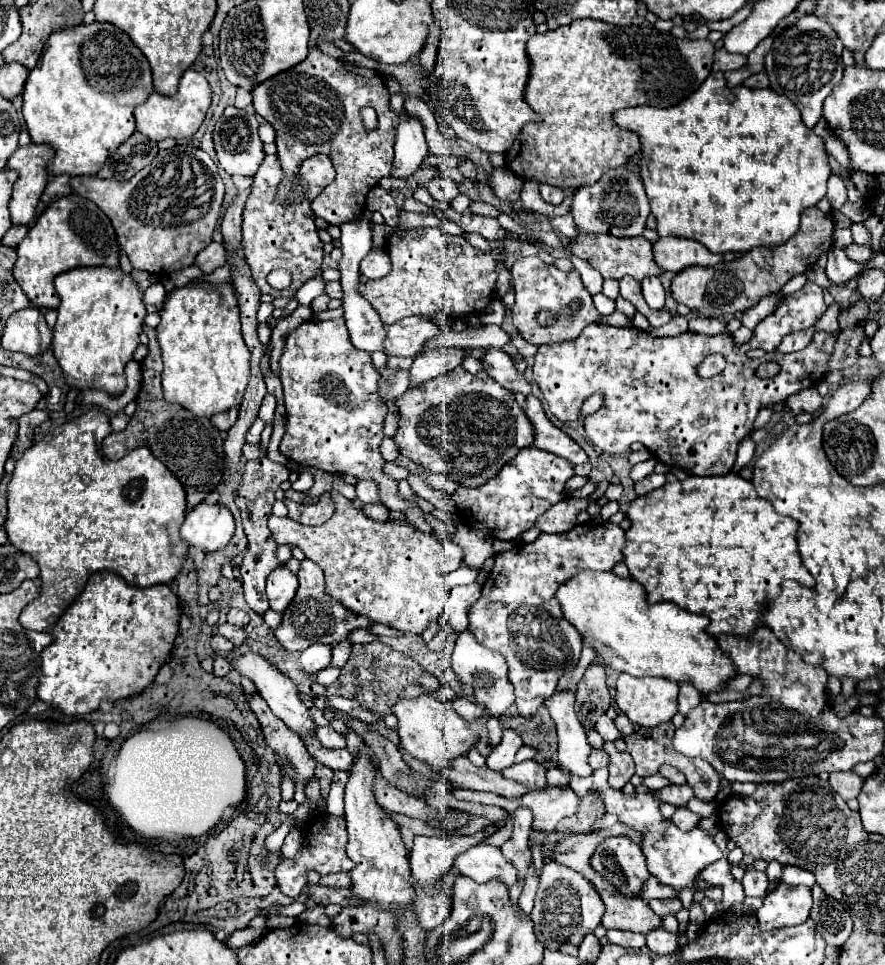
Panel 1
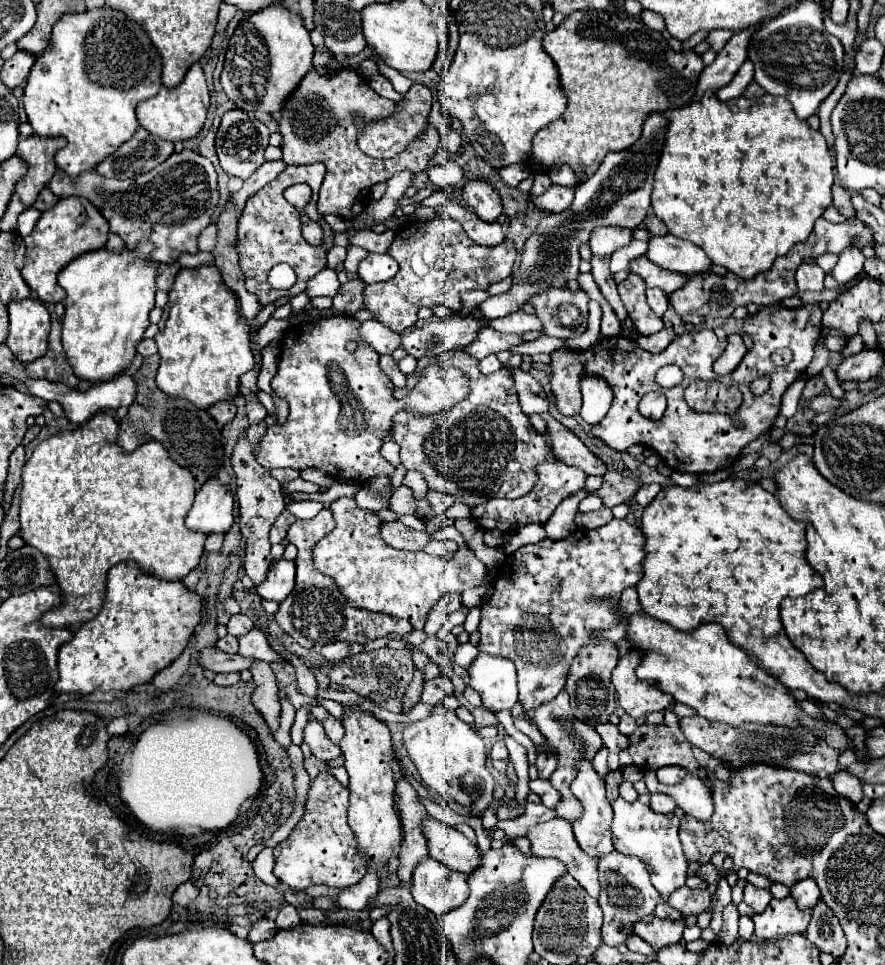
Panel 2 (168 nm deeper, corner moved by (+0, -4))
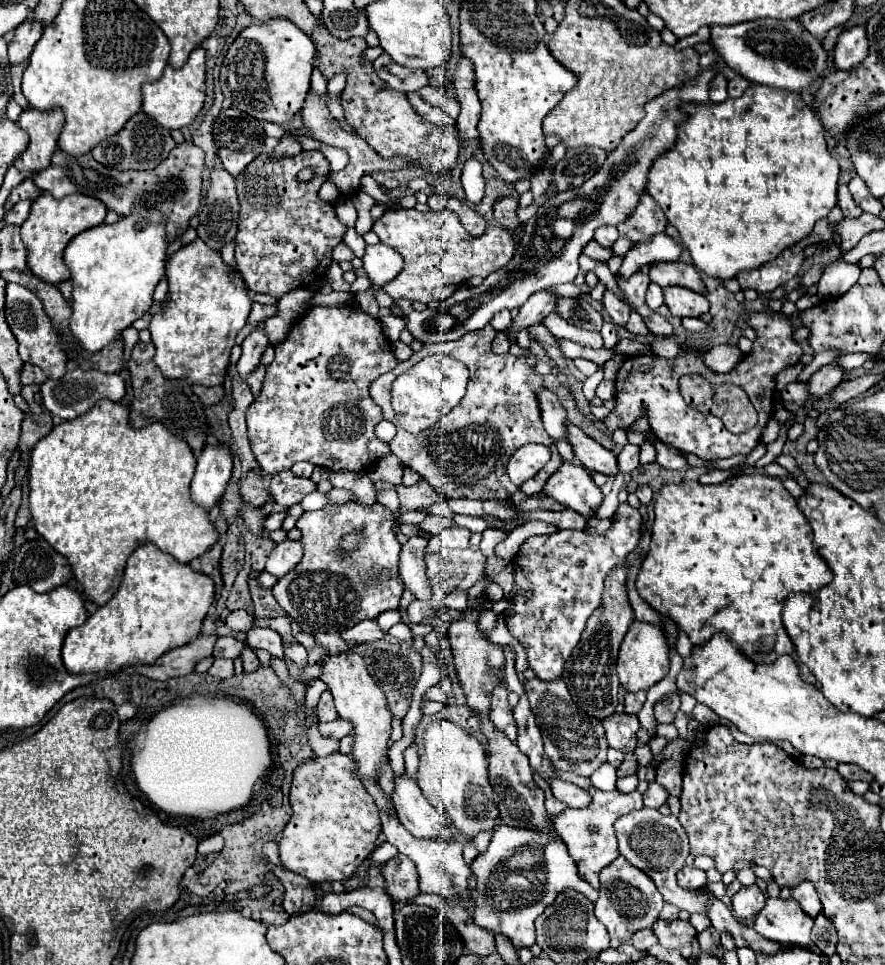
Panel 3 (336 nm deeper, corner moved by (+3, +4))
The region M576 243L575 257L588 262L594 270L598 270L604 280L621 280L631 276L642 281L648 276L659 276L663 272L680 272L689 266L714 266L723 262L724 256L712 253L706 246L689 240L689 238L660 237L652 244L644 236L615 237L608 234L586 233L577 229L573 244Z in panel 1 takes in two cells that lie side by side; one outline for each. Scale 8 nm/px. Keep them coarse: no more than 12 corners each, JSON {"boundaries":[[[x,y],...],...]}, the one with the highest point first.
{"boundaries":[[[577,229],[575,257],[604,280],[659,276],[644,236]],[[660,237],[653,259],[661,273],[714,266],[724,256],[689,238]]]}

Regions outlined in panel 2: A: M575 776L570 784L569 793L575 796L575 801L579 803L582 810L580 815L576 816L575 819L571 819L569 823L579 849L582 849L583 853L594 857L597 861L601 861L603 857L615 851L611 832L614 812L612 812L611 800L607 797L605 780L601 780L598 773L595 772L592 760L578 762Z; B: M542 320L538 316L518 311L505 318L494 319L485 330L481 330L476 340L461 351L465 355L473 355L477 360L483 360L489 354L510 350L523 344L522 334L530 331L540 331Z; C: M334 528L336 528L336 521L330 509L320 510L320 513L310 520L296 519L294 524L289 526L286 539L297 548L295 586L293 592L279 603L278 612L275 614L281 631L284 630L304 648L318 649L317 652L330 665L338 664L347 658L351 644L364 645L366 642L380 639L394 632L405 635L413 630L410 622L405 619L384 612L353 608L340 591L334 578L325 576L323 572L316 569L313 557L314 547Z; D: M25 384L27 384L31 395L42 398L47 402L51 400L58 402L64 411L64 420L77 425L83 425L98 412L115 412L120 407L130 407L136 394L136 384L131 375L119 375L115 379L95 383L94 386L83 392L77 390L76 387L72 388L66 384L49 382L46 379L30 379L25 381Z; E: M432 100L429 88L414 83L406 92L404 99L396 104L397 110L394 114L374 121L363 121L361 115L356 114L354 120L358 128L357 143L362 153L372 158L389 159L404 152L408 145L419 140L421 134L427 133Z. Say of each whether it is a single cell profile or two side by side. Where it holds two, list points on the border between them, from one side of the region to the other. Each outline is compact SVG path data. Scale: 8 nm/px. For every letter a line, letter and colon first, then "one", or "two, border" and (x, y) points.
A: one
B: two, border (488, 326), (503, 333), (515, 332), (521, 334)
C: two, border (351, 643), (345, 640), (338, 640), (317, 648)
D: one
E: one

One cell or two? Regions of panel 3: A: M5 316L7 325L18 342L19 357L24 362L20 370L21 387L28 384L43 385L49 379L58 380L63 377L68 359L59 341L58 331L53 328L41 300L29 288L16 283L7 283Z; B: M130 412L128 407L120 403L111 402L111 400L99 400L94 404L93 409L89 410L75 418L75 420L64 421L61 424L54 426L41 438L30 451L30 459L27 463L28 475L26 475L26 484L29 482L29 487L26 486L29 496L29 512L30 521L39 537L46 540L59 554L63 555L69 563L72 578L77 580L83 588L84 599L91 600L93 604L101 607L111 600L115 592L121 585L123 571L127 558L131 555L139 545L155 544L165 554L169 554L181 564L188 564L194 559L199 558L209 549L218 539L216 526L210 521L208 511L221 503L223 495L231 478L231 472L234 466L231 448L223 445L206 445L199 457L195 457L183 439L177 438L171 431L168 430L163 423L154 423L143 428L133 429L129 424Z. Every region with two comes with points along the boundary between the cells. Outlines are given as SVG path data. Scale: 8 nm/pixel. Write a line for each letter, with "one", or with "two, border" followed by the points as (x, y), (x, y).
A: two, border (24, 363), (28, 362), (37, 365), (50, 378)
B: two, border (196, 457), (193, 475), (189, 484), (189, 497), (197, 505), (208, 510)

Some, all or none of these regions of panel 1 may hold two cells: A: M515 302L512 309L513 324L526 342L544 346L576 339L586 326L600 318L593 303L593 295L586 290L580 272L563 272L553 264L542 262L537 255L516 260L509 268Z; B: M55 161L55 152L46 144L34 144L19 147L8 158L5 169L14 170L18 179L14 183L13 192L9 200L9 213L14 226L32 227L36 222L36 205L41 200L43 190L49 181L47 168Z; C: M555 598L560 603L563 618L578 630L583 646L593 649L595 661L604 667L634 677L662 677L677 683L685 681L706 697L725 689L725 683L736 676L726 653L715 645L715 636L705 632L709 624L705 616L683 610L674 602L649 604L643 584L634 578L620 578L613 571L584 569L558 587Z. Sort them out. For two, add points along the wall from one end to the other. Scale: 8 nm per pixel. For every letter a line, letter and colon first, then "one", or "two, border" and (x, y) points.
A: one
B: one
C: one

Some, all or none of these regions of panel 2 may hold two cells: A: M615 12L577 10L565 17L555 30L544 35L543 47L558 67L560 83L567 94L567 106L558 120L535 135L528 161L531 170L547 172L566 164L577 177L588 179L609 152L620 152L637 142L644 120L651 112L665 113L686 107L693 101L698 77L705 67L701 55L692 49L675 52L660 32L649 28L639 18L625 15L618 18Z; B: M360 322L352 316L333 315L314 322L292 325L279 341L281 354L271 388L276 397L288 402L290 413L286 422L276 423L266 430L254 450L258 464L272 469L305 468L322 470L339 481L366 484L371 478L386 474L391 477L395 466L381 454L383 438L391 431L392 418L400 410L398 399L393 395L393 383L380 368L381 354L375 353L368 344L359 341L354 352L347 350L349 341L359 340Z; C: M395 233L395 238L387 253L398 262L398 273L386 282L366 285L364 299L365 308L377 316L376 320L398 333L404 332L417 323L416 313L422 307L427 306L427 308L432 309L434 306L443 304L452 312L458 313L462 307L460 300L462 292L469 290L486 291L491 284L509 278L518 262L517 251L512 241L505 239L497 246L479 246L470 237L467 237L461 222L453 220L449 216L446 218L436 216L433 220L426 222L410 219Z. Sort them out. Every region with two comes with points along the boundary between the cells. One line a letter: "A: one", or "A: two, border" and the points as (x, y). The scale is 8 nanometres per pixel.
A: one
B: one
C: one

